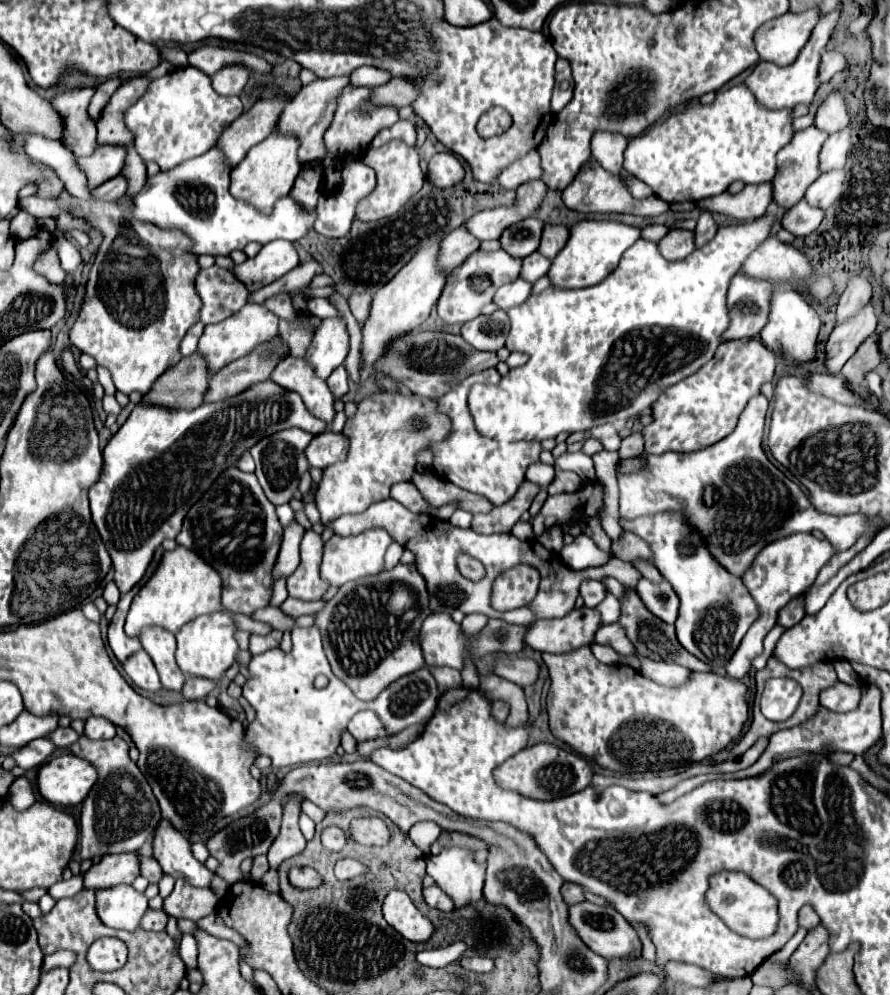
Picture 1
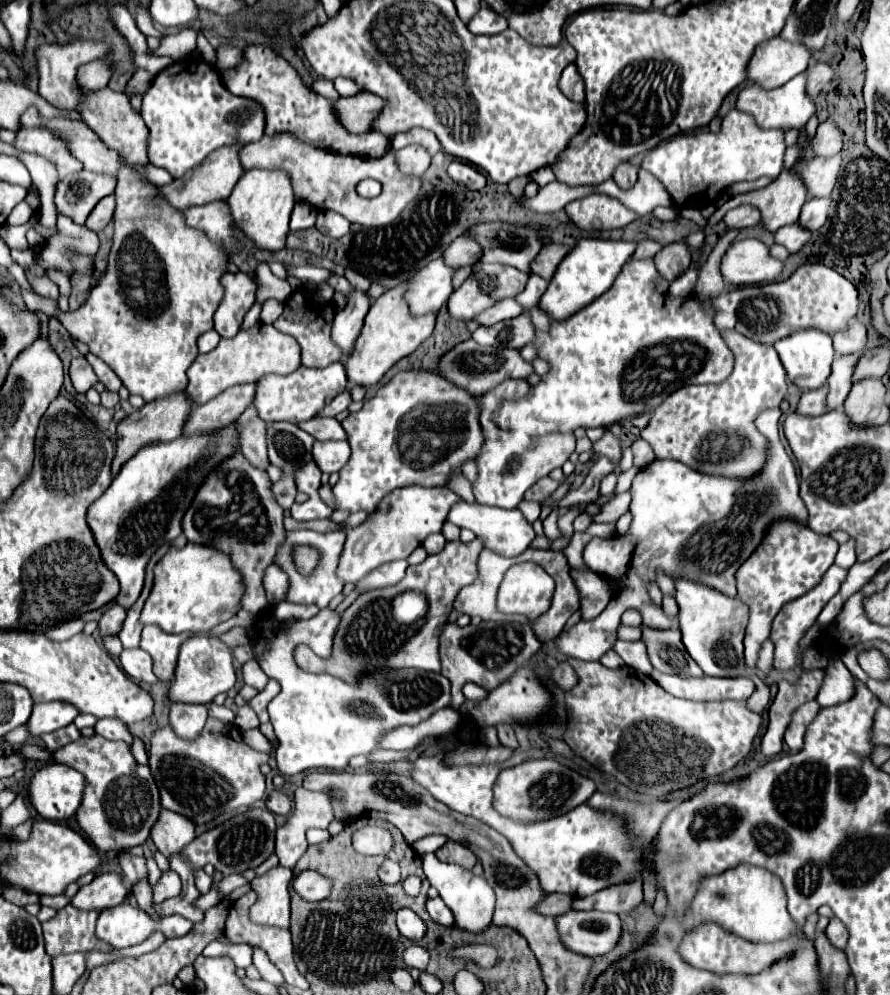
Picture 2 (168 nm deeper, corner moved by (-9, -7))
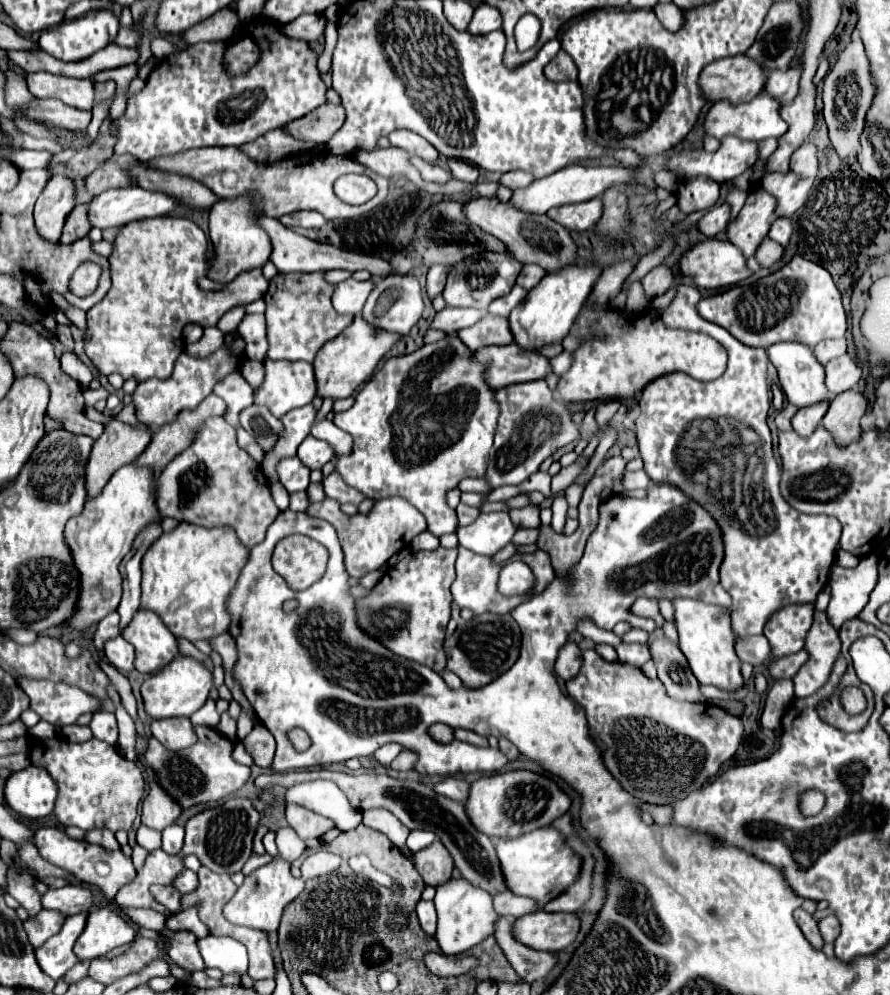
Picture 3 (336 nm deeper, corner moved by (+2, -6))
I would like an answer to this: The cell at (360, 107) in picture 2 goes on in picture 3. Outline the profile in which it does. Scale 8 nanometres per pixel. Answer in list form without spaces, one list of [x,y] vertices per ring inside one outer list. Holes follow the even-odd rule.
[[[325,102],[317,110],[305,114],[303,118],[289,122],[287,130],[299,140],[327,144],[329,138],[333,138],[333,134],[343,126],[343,122],[345,122],[345,108],[341,104]]]

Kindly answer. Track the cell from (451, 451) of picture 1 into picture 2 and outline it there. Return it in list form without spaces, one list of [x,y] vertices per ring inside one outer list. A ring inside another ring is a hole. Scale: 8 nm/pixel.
[[[508,379],[500,387],[484,393],[480,397],[482,413],[480,413],[480,425],[486,435],[486,443],[482,447],[478,463],[478,481],[474,483],[474,495],[480,505],[492,505],[500,509],[516,509],[516,505],[524,499],[524,493],[542,477],[546,477],[552,469],[562,467],[568,455],[576,447],[574,433],[546,433],[542,437],[526,437],[520,439],[512,431],[502,431],[494,421],[492,415],[506,399],[522,399],[530,391],[530,383],[524,379]]]

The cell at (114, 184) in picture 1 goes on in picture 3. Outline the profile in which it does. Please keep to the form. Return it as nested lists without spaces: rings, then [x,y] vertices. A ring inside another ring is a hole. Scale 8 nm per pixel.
[[[79,204],[69,216],[67,216],[67,222],[65,222],[65,228],[63,228],[63,234],[61,234],[61,242],[63,244],[71,244],[79,238],[85,238],[89,234],[91,226],[89,226],[89,208],[87,204]]]

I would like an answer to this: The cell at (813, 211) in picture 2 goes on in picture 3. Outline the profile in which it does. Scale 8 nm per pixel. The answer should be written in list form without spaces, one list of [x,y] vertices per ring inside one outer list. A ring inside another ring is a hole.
[[[777,218],[771,224],[769,238],[773,238],[775,242],[779,242],[781,246],[787,246],[791,234],[793,234],[793,222],[791,222],[791,218]]]

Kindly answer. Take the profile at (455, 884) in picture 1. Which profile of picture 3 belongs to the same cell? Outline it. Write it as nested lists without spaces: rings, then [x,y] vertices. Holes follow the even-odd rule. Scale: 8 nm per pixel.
[[[451,878],[449,882],[443,882],[437,886],[435,894],[435,908],[437,908],[437,942],[441,950],[449,956],[467,952],[475,944],[479,944],[483,938],[493,934],[493,922],[497,918],[497,912],[493,910],[493,898],[489,892],[481,890],[479,886],[473,886],[465,878]]]

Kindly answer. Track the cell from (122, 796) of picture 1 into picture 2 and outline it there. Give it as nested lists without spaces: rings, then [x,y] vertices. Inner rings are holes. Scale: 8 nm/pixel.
[[[100,735],[80,737],[52,753],[56,763],[64,763],[86,777],[82,803],[76,821],[98,851],[120,851],[142,845],[160,815],[160,795],[148,765],[136,763],[130,745],[124,741],[108,741]]]

